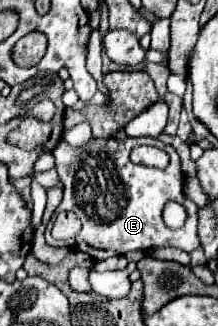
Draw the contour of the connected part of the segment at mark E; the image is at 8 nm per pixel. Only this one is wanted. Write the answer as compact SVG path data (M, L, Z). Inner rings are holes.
M110 138L110 140L90 140L86 146L80 146L80 148L72 148L66 142L60 142L54 148L52 154L56 158L56 170L58 170L60 182L64 184L64 198L62 198L60 206L56 208L56 212L72 210L82 220L82 230L74 240L54 240L50 236L54 220L50 220L48 226L46 226L46 242L50 246L78 246L80 248L82 244L88 244L88 246L94 246L98 250L110 250L112 254L126 254L130 250L150 250L150 248L160 248L160 246L172 246L172 248L180 248L184 252L192 252L192 250L196 250L200 246L200 238L198 238L198 206L184 196L184 190L182 190L184 172L180 168L180 156L172 146L162 144L156 138L126 138L126 140ZM138 144L150 144L150 146L158 146L158 148L166 150L168 156L170 156L170 164L164 170L134 164L130 160L130 152ZM170 198L178 200L188 210L188 220L178 230L168 228L164 224L164 220L162 220L162 208L164 208L166 200L170 200Z

